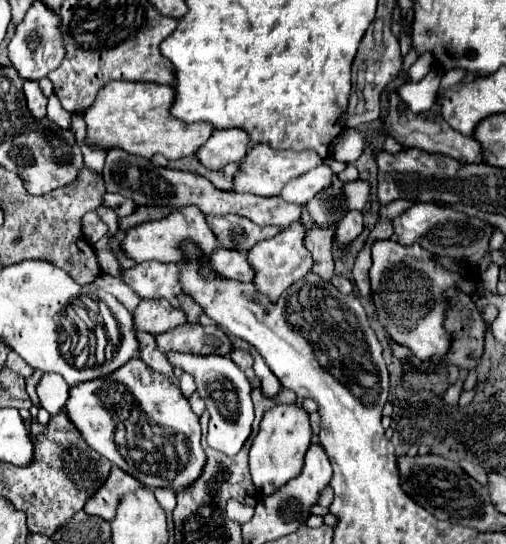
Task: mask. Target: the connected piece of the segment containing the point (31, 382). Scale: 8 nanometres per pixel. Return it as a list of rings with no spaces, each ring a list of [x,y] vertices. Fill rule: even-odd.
[[[35,370],[33,375],[25,379],[26,391],[29,395],[30,400],[33,405],[39,406],[39,398],[37,396],[36,387],[42,377],[43,372],[40,370]]]

